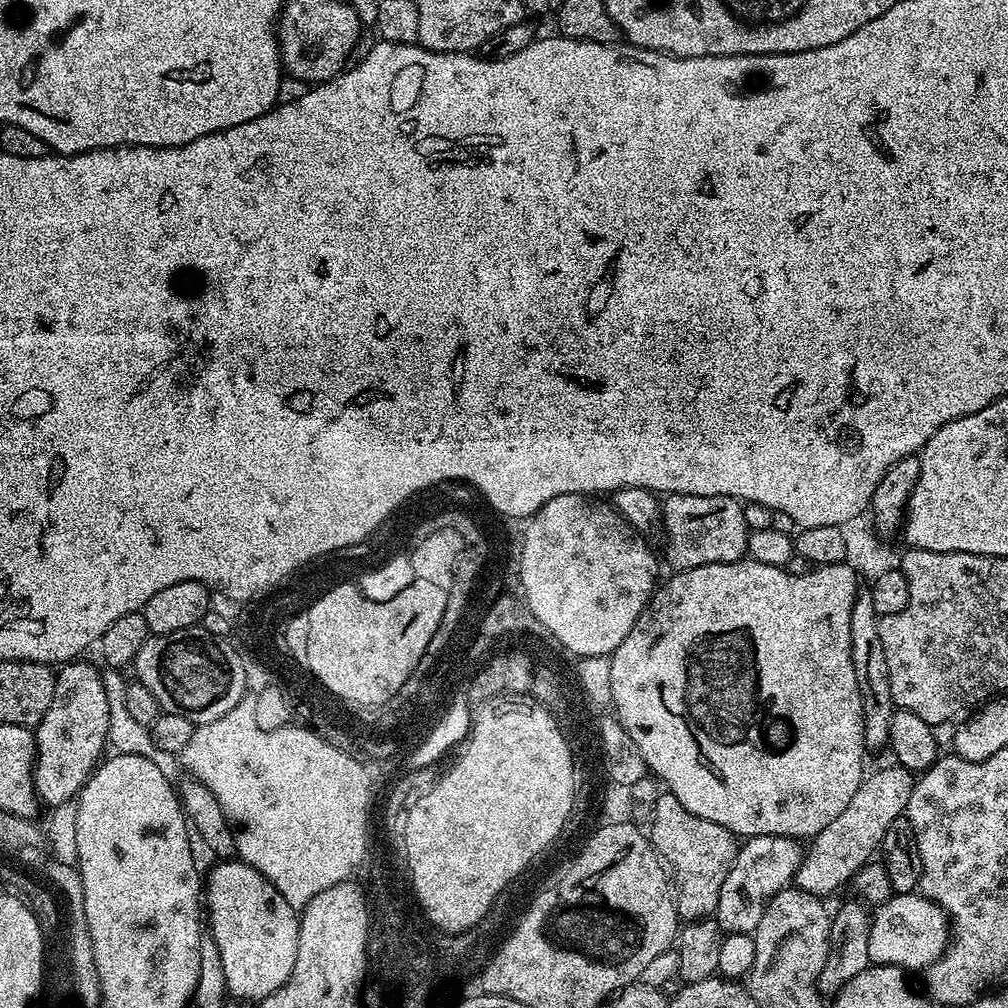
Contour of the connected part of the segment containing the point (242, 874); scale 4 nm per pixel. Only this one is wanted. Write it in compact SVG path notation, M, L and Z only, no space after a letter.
M224 858L212 868L212 873L207 873L206 876L206 924L212 927L210 938L215 941L218 946L218 954L222 954L222 966L226 970L226 986L229 993L237 1000L245 1002L259 1002L265 1000L270 994L274 994L280 989L285 982L290 978L290 974L294 970L294 962L298 958L298 934L300 933L300 917L297 909L290 906L290 902L286 902L286 898L282 898L282 894L278 894L278 890L273 886L270 881L258 870L254 870L254 866L245 864L239 858Z

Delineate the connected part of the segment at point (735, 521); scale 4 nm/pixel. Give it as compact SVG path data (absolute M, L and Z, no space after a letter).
M665 495L662 500L662 528L668 543L668 560L673 569L683 570L707 564L729 564L745 559L749 528L743 518L745 505L732 496Z

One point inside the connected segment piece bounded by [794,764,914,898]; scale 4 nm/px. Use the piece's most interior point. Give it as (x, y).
(837, 853)

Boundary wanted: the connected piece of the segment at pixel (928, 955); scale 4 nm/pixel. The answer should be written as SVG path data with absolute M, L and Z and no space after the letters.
M893 894L871 913L868 925L868 959L895 968L928 969L950 943L950 924L943 908L919 894Z

